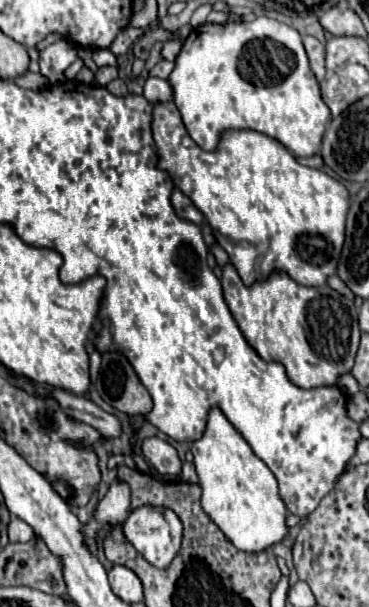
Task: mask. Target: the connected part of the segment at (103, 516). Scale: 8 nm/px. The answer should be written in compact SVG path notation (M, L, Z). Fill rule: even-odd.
M114 480L112 486L108 488L108 494L104 496L104 500L98 504L98 510L94 514L94 518L84 524L84 534L86 534L86 542L92 548L92 552L96 550L96 532L104 526L104 524L118 524L124 522L128 516L128 508L130 508L130 490L124 482Z

